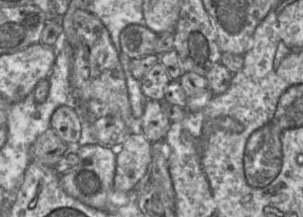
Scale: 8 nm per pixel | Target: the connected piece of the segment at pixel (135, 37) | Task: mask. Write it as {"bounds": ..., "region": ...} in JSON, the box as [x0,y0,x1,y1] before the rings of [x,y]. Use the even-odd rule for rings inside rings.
{"bounds":[120,24,157,59],"region":[[[145,24],[129,25],[120,34],[121,50],[130,59],[155,54],[157,37]]]}

